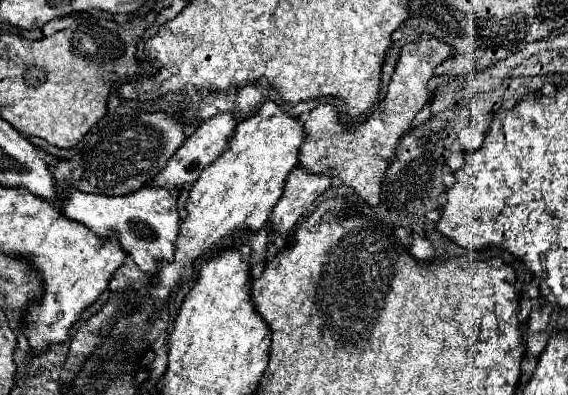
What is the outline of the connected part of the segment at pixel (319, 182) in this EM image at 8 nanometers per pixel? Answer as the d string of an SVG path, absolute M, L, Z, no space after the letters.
M303 166L293 168L293 172L289 174L289 180L287 180L287 184L285 184L283 196L279 198L279 202L275 204L273 214L271 214L271 226L273 226L273 236L271 236L271 240L273 240L275 236L285 238L287 232L289 232L289 230L295 226L295 222L299 220L299 216L301 216L331 184L333 184L333 180L331 180L331 176L327 176L327 174L313 174L313 172L305 170Z

